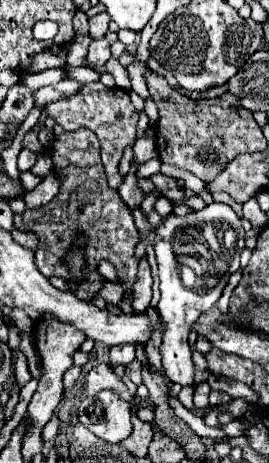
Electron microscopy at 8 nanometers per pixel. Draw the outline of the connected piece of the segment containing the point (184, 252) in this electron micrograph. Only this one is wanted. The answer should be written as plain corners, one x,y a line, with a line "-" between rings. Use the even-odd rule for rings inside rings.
211,203
201,211
193,211
185,217
167,215
157,227
155,255
159,265
159,289
161,299
157,311
163,321
161,357
163,369
169,381
179,385
193,385
193,361
187,335
199,315
207,313
223,293
231,273
239,269
239,255
245,231
237,213
223,203

